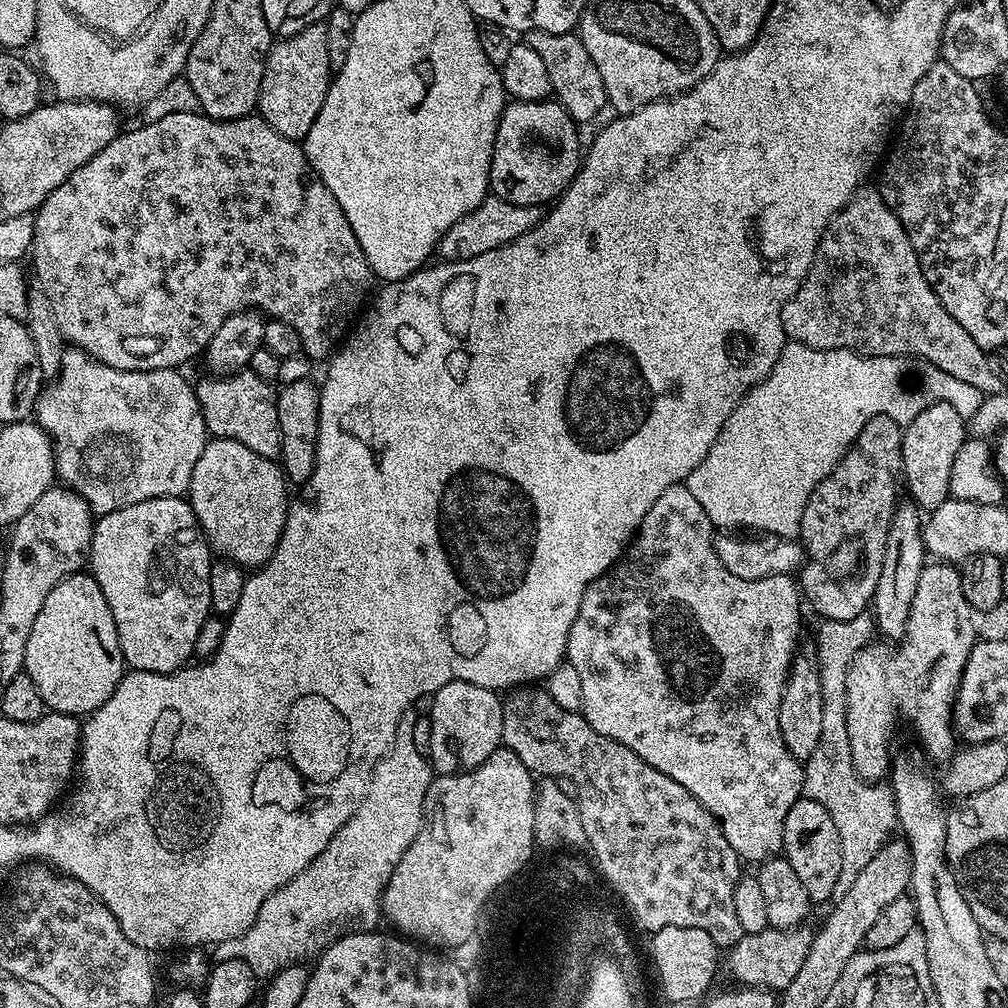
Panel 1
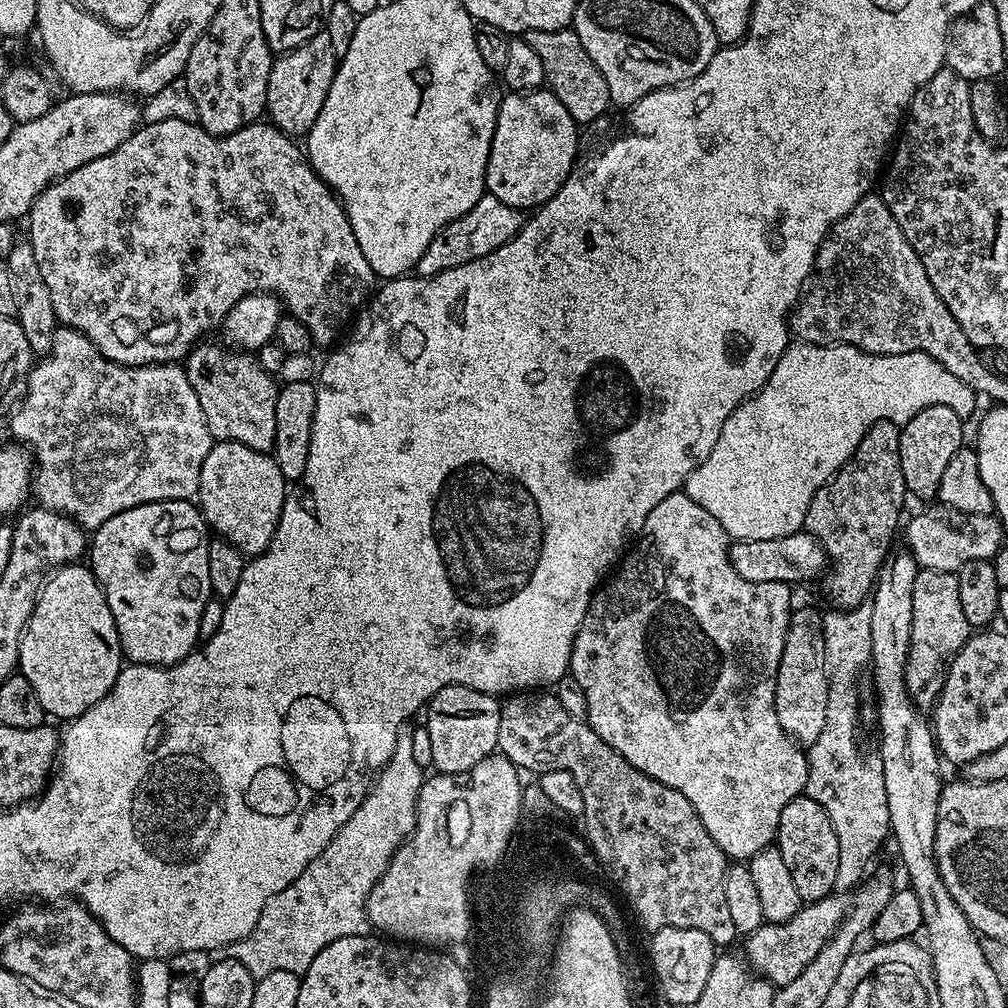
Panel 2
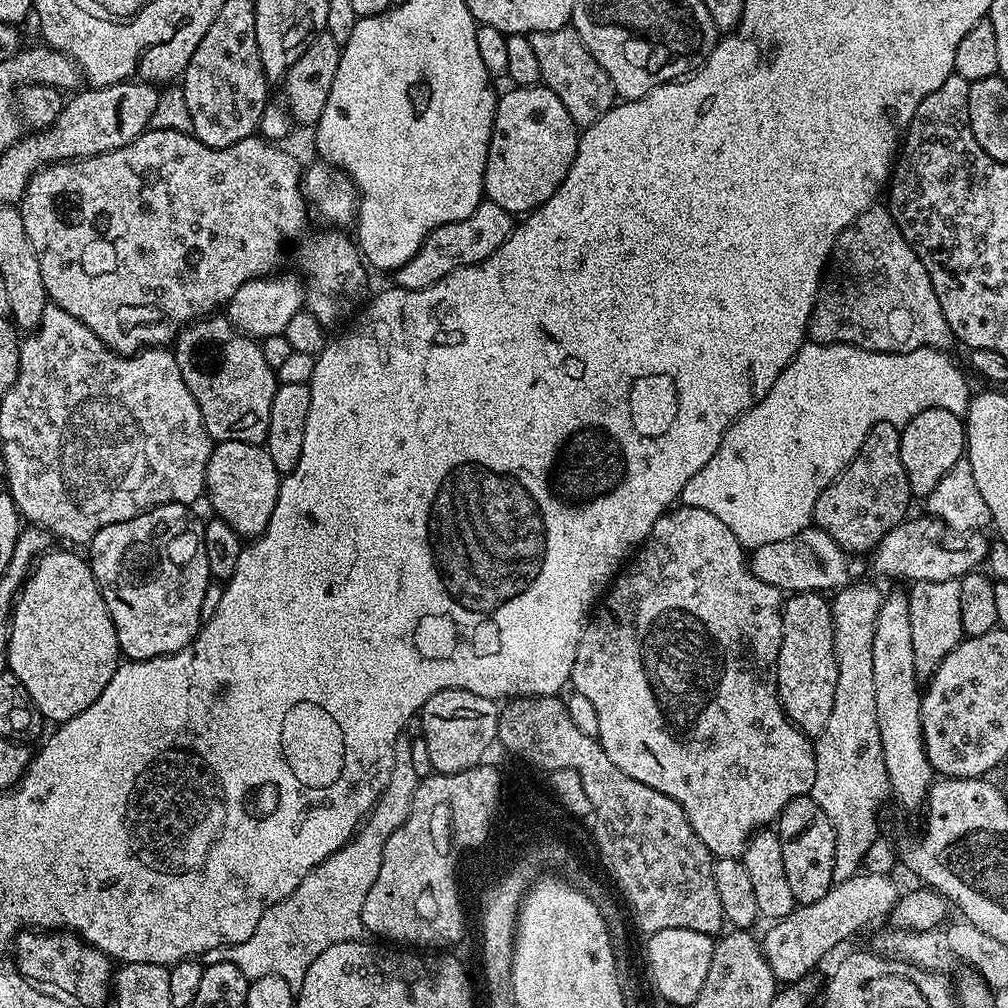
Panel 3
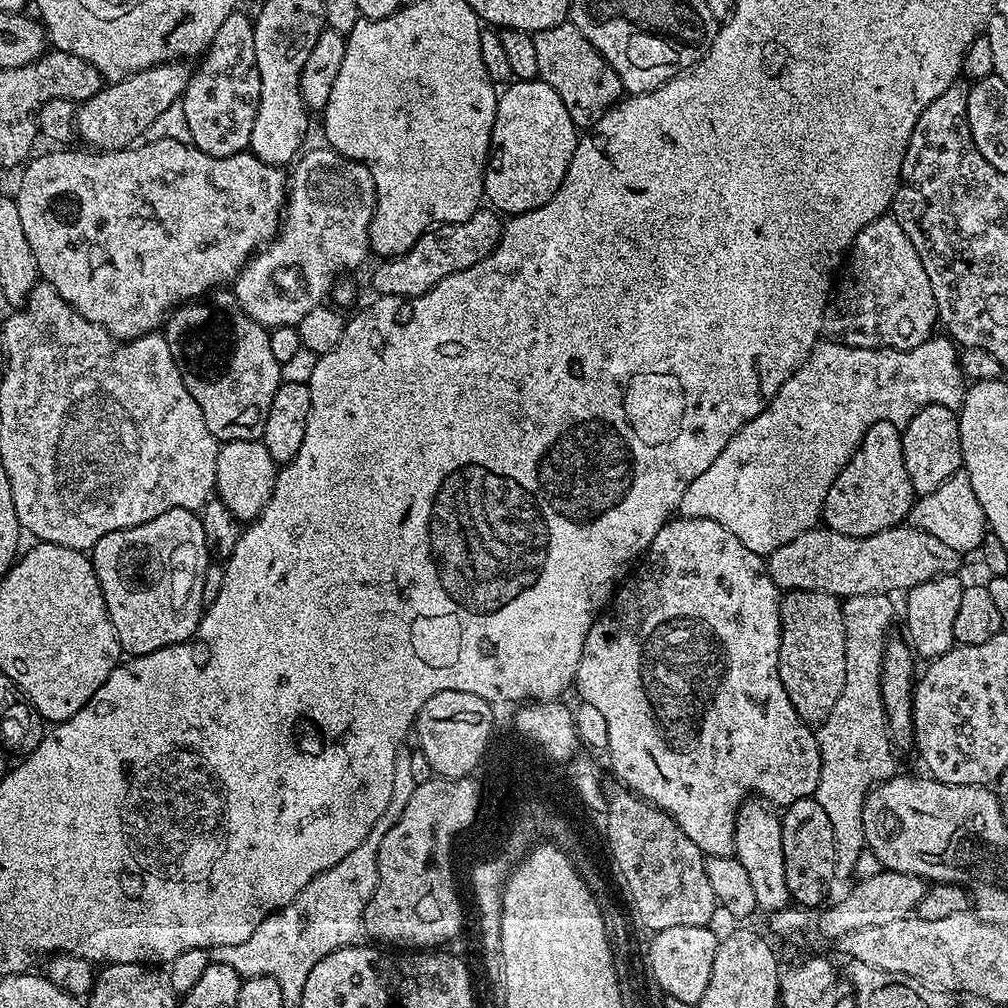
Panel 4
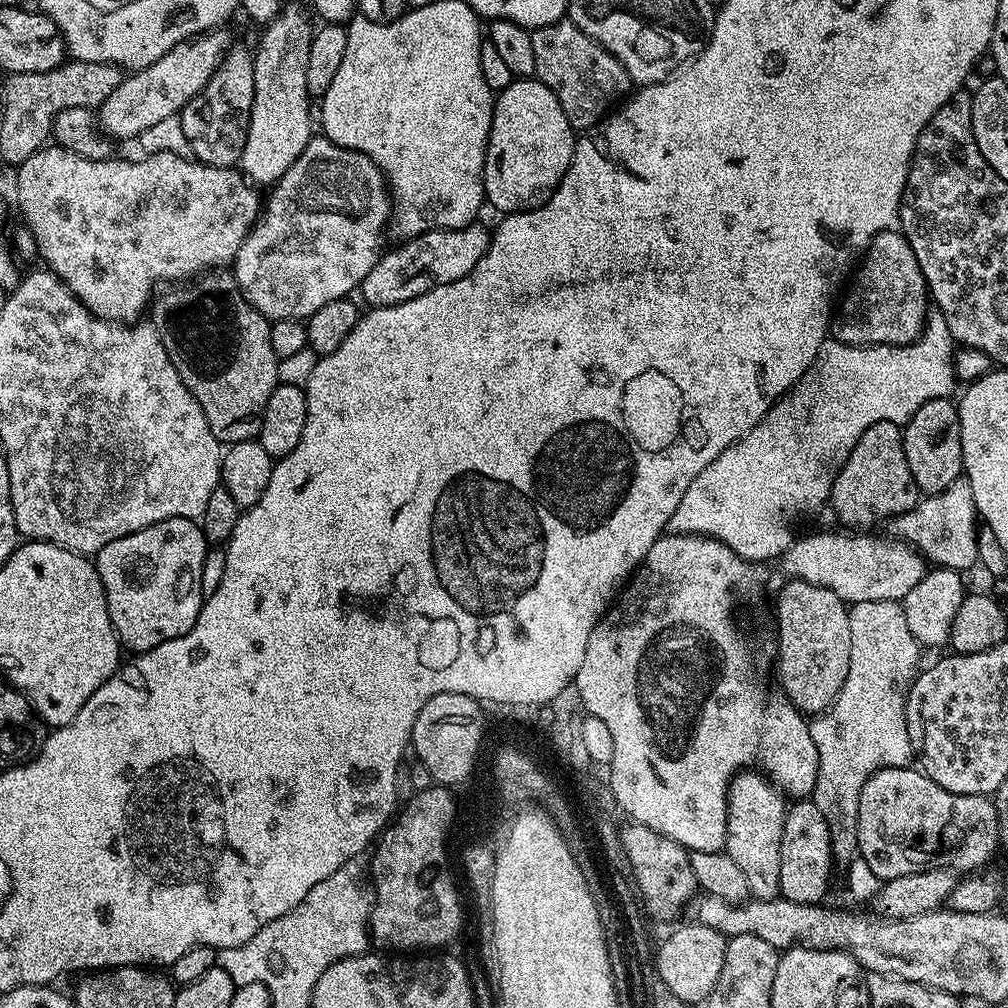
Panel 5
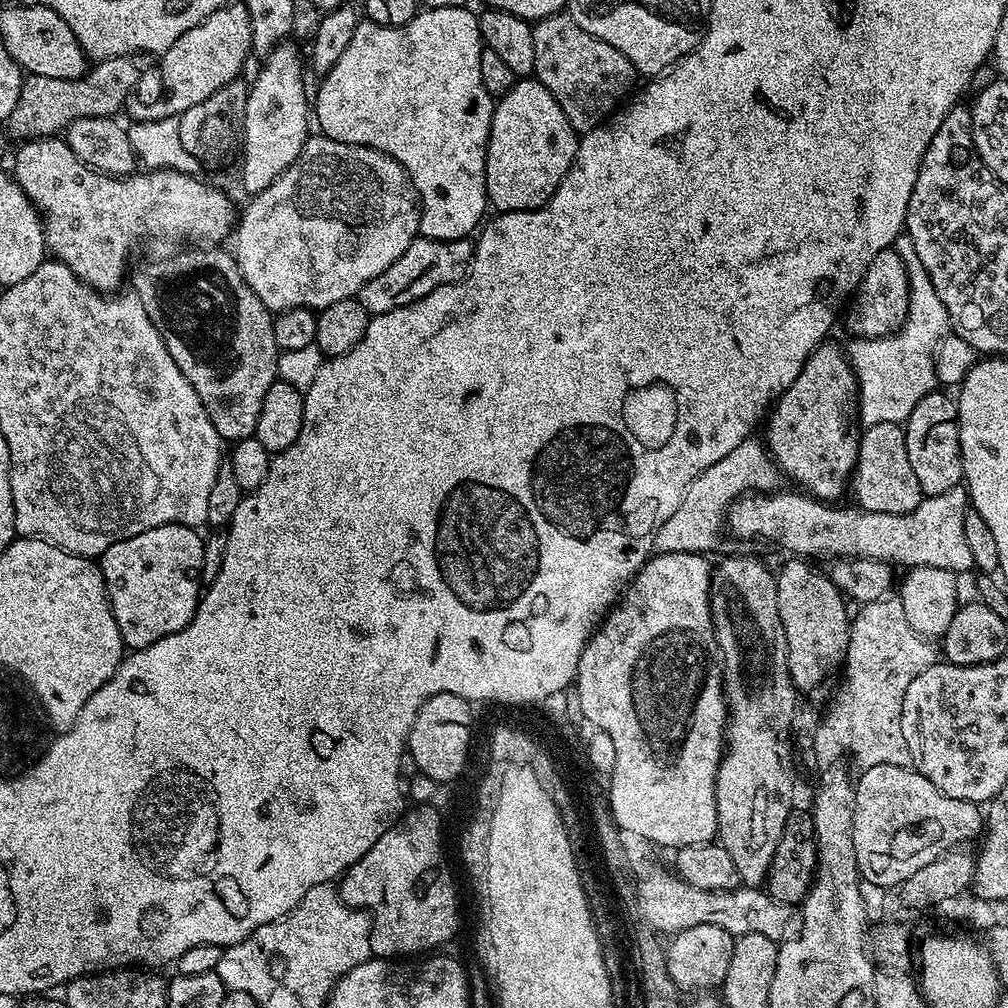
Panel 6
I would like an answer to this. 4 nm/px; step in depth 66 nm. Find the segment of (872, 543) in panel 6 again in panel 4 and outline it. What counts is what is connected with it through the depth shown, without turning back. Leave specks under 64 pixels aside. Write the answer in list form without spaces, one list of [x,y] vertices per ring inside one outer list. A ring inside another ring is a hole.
[[[961,470],[955,472],[938,490],[919,497],[913,503],[908,514],[907,523],[919,530],[929,541],[941,544],[952,552],[972,552],[979,549],[986,531],[984,511],[978,502],[978,494],[974,494],[974,486],[970,482],[968,473]]]

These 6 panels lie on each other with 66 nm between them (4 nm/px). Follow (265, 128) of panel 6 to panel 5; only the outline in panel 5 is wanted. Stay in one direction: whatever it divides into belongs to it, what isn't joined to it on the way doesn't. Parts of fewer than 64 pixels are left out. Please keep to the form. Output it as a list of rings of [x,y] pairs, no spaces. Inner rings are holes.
[[[285,7],[284,11],[275,19],[268,22],[260,36],[260,45],[254,48],[254,106],[252,107],[252,121],[248,127],[248,137],[244,152],[240,155],[239,167],[243,175],[253,185],[275,185],[282,179],[286,170],[306,150],[308,141],[313,139],[312,120],[314,124],[314,112],[308,109],[310,93],[306,86],[306,62],[310,58],[310,42],[312,41],[313,25],[308,25],[304,12],[300,8]]]

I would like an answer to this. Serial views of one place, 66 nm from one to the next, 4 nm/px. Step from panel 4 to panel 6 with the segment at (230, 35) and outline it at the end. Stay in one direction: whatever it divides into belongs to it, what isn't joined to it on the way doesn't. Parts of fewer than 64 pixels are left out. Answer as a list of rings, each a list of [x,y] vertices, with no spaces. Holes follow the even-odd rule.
[[[237,78],[222,86],[206,102],[198,102],[198,106],[190,106],[180,115],[178,138],[182,138],[182,150],[193,156],[205,169],[216,168],[224,164],[232,155],[239,153],[244,139],[244,123],[246,122],[246,102],[249,85]]]

